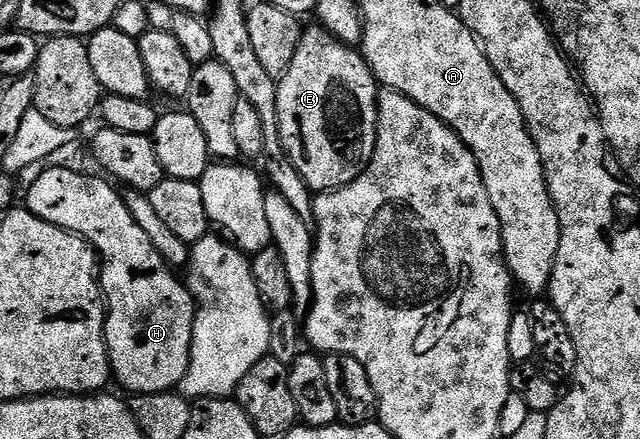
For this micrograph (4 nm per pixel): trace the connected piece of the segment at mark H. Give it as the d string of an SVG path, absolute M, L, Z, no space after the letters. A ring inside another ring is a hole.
M42 168L37 178L29 185L29 190L25 193L24 208L28 209L39 219L43 219L47 223L51 223L60 229L66 229L69 233L76 233L77 236L89 242L90 246L95 250L99 261L99 280L103 290L103 300L107 306L105 315L105 345L109 348L109 363L111 366L112 376L125 389L130 389L130 394L138 393L167 393L176 390L181 384L183 375L187 375L187 367L189 366L189 356L191 355L191 343L193 342L193 320L197 317L197 306L193 299L193 294L189 292L188 284L184 280L181 281L176 272L169 268L169 264L159 255L159 251L155 251L155 247L151 243L151 239L147 239L147 234L143 232L143 227L139 227L139 223L135 223L135 219L131 219L131 211L125 206L125 198L119 192L116 193L112 189L114 186L110 184L104 176L88 177L85 173L76 173L73 169L45 169Z

